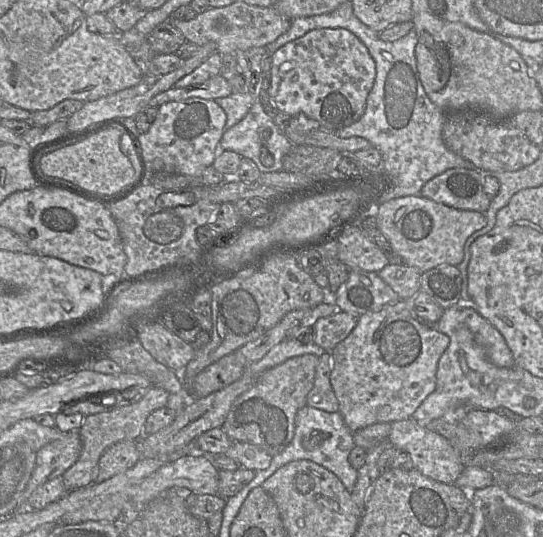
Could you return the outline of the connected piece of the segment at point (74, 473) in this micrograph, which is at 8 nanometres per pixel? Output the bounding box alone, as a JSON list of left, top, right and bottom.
[62,386,168,490]

